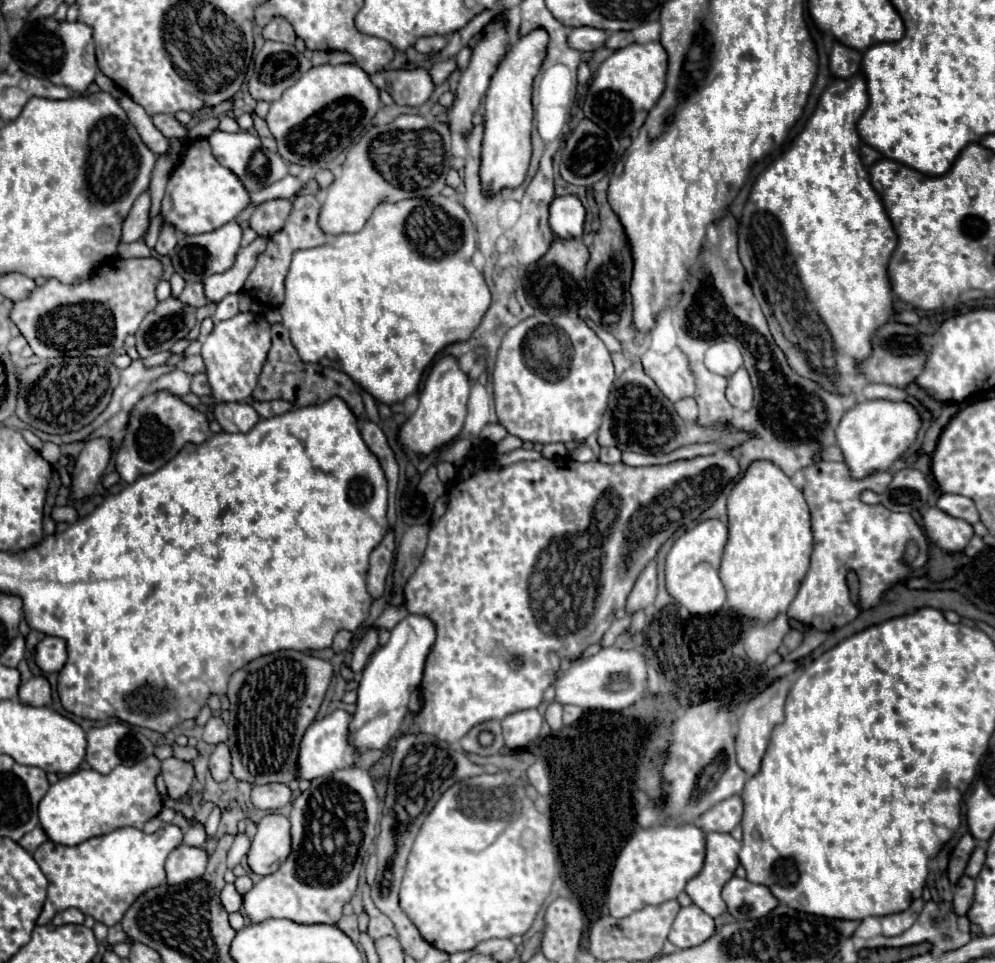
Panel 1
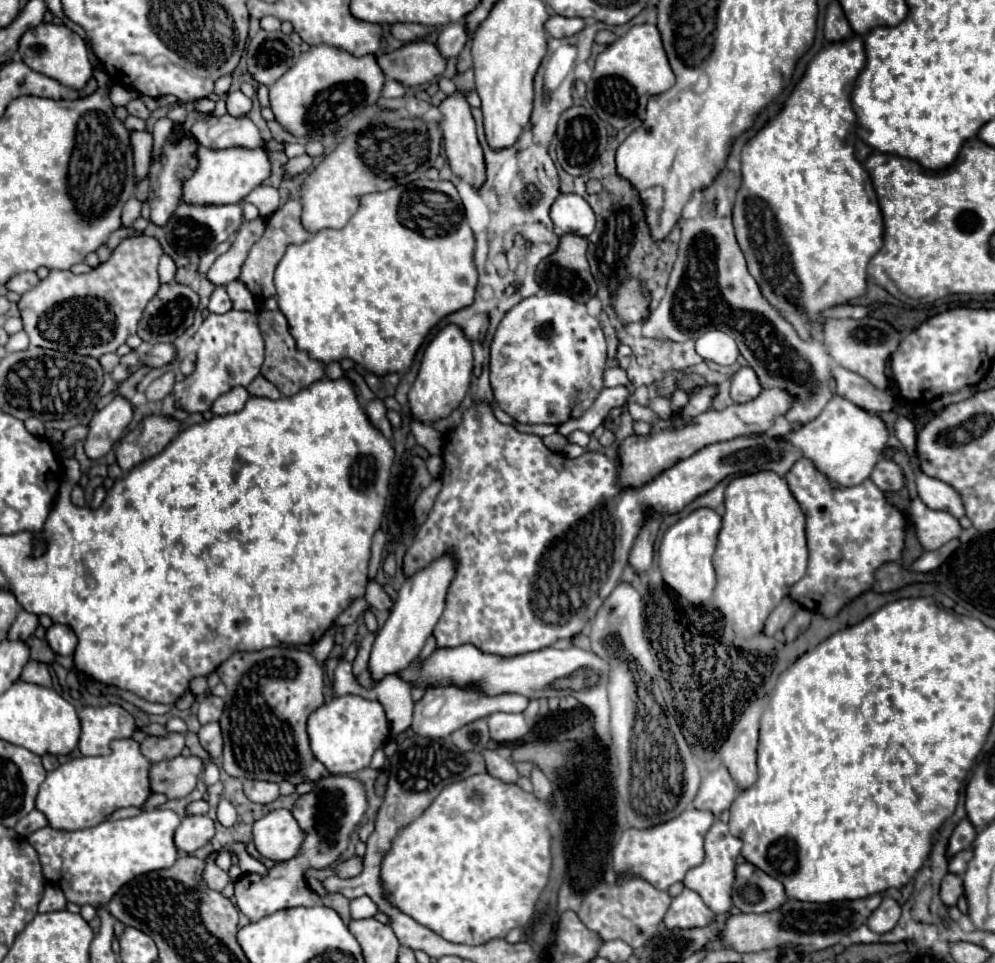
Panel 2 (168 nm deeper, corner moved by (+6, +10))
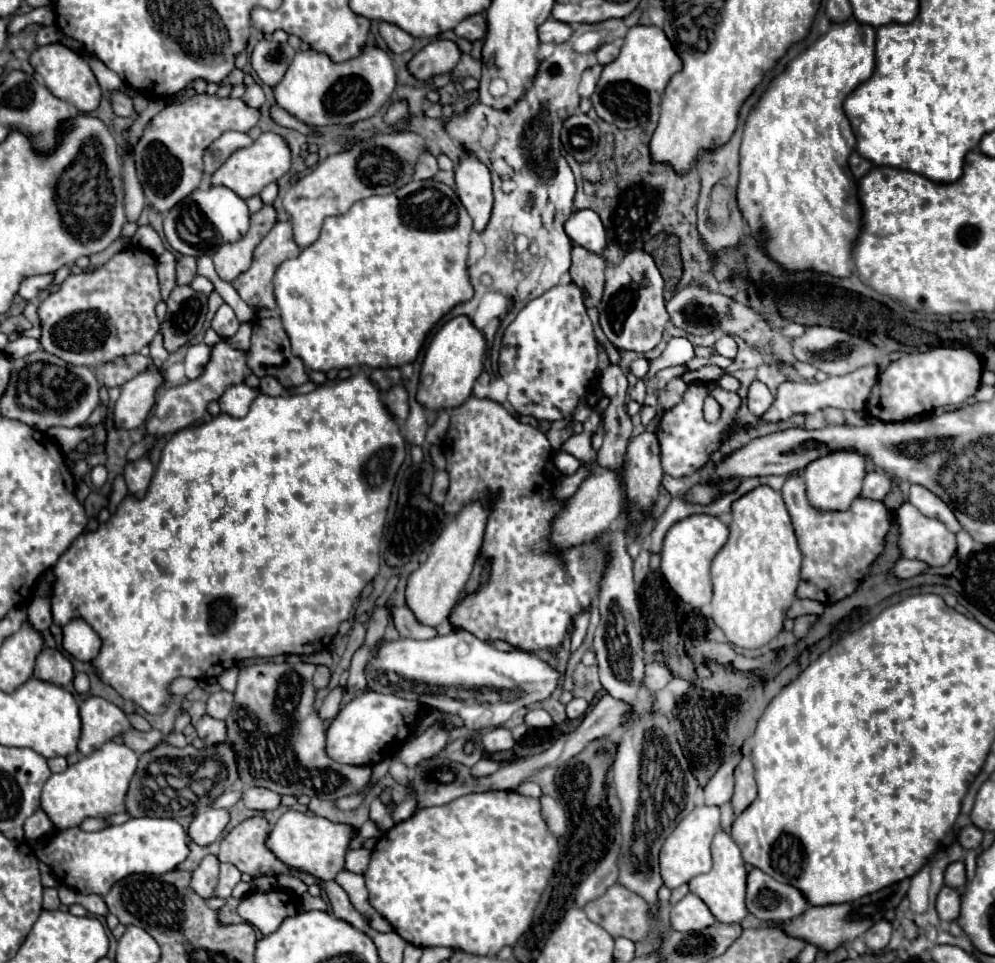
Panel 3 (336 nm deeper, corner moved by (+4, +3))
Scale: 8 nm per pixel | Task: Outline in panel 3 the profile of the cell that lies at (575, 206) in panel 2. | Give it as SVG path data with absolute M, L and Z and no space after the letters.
M578 209L564 223L568 237L592 253L602 253L606 247L606 231L600 217L590 209Z

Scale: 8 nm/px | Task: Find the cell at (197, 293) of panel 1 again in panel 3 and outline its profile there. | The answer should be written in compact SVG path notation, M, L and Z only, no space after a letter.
M182 257L176 265L176 283L188 285L196 277L196 259L194 257Z

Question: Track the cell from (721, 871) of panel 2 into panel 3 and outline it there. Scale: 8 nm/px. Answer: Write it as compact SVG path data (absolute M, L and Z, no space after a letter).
M718 831L712 839L712 861L714 861L714 867L710 869L710 873L696 875L688 883L690 891L708 905L708 909L720 923L740 923L748 915L744 905L746 869L744 869L744 859L738 845L732 841L732 837L726 831Z

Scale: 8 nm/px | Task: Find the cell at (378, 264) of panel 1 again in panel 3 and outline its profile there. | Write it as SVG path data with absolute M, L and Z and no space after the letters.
M434 179L410 181L384 197L368 197L344 215L324 221L318 241L296 259L286 259L274 275L274 295L292 351L310 371L348 367L388 369L412 363L428 331L456 305L474 295L468 277L472 219L454 189Z

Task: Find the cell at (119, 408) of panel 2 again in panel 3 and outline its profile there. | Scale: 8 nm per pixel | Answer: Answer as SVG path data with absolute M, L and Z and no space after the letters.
M148 369L122 385L122 393L114 405L114 427L136 429L144 423L148 411L154 405L156 391L162 387L160 371Z

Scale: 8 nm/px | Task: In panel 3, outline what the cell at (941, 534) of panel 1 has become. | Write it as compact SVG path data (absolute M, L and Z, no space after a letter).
M904 503L896 511L900 527L900 551L904 559L918 559L930 567L942 567L956 551L956 535L938 521L924 517L914 505Z

